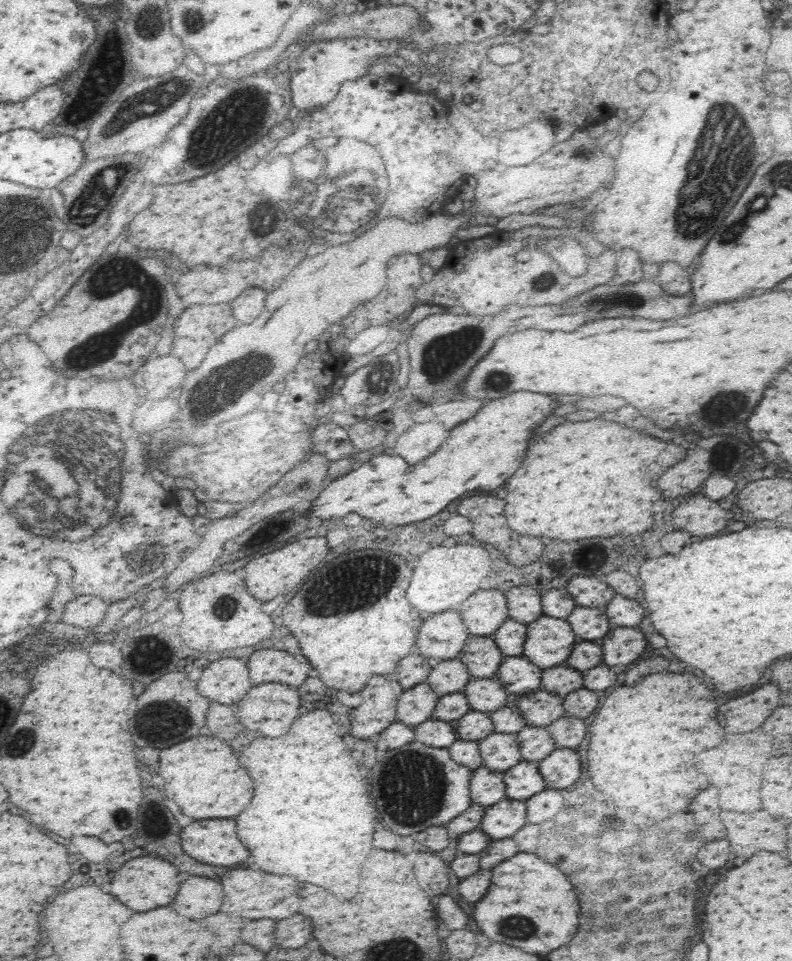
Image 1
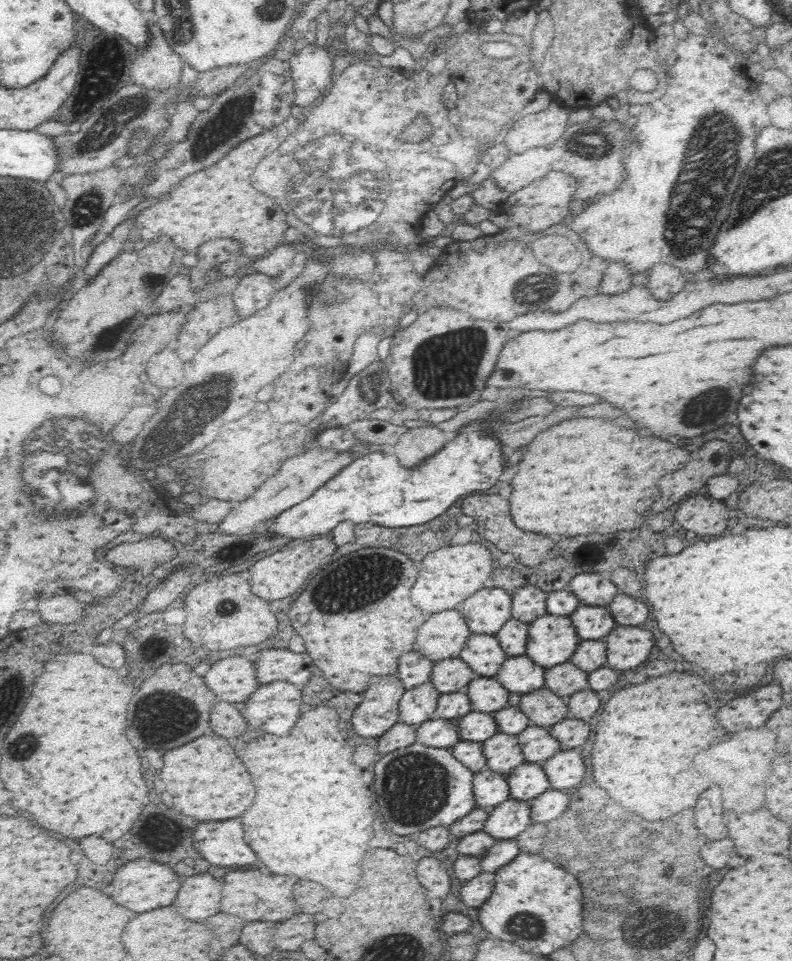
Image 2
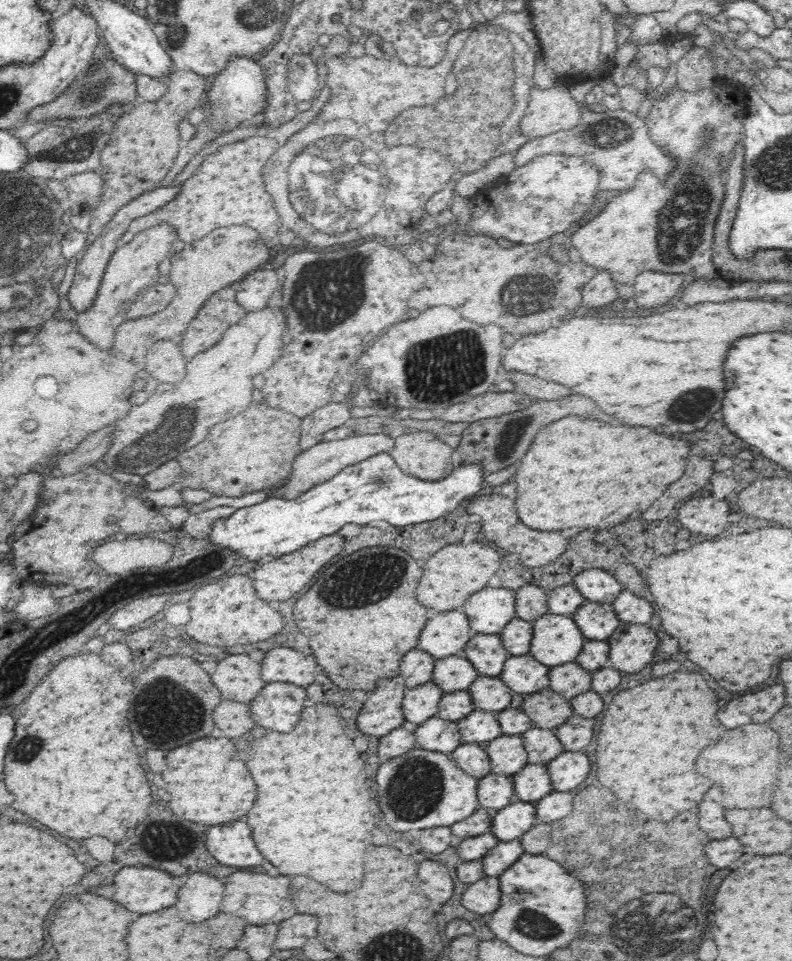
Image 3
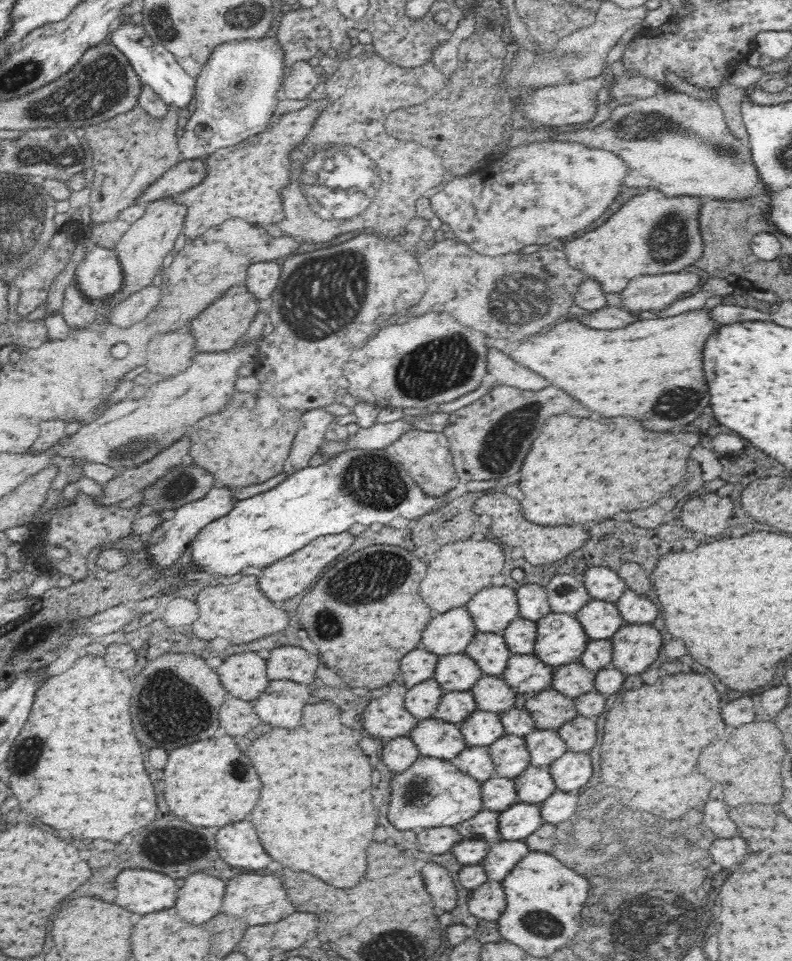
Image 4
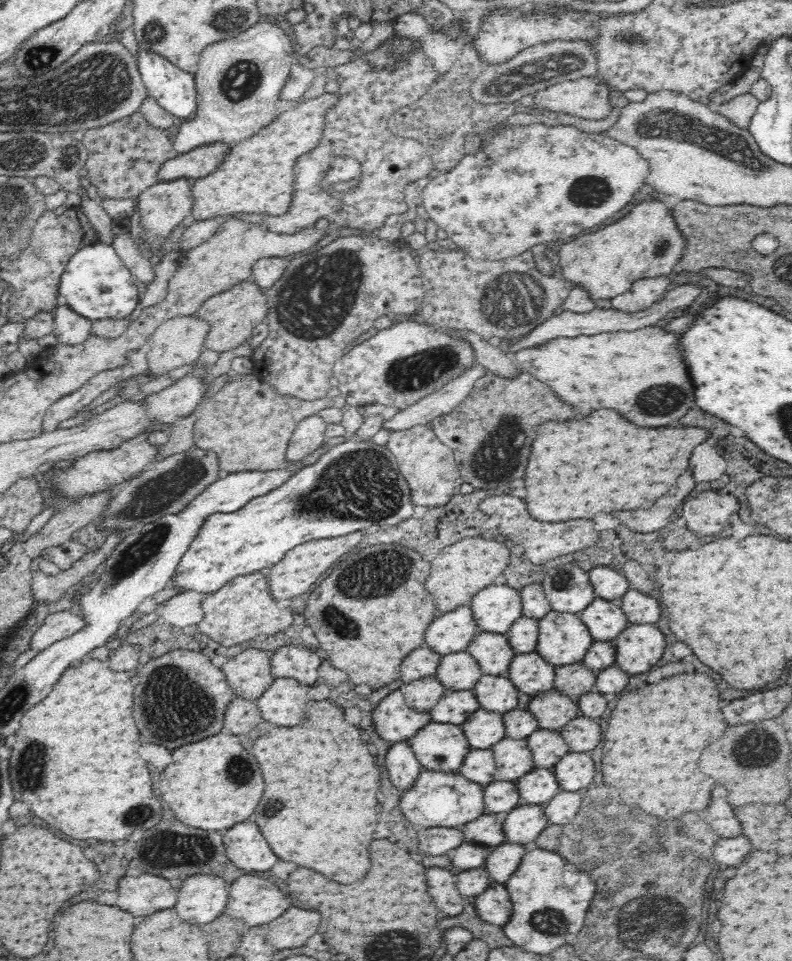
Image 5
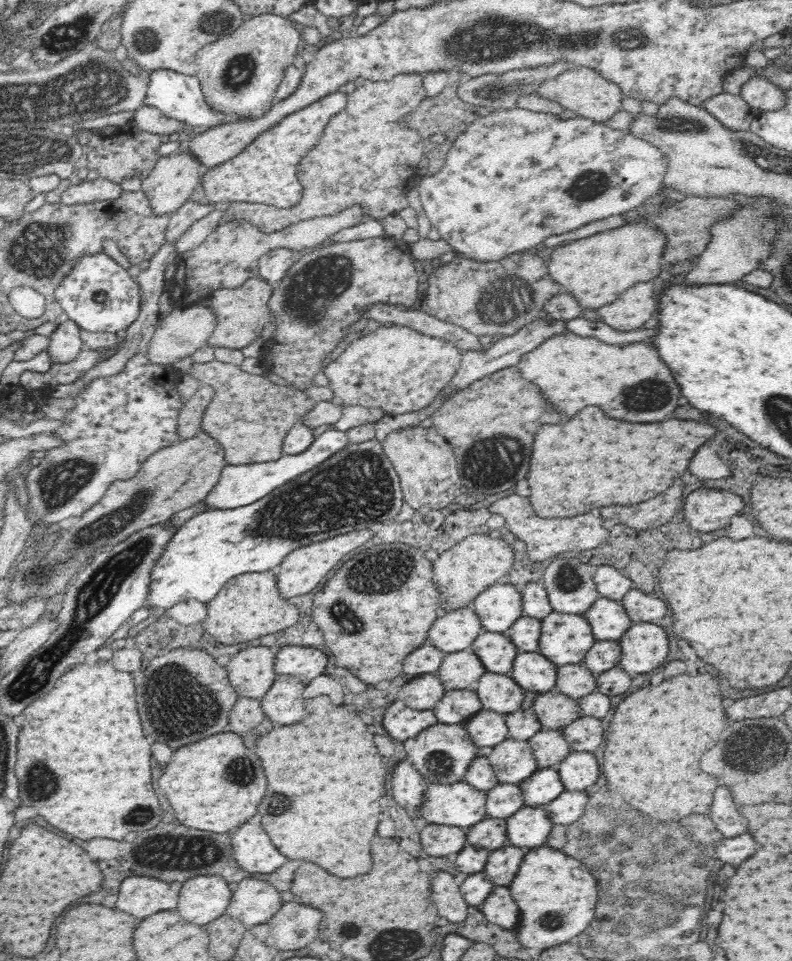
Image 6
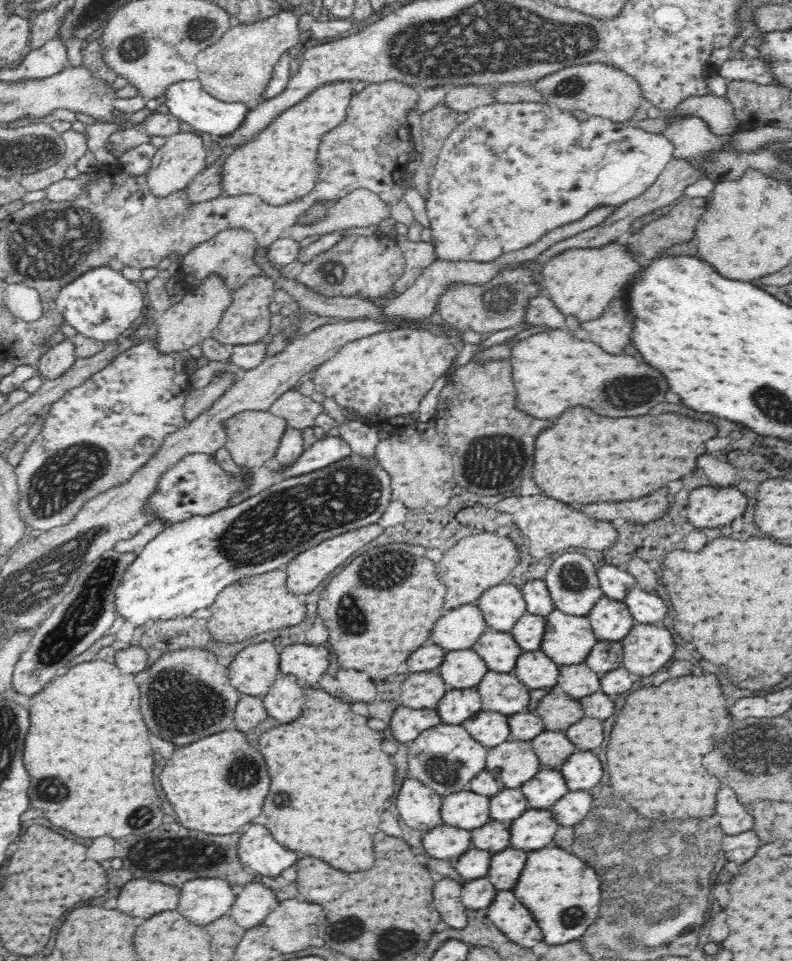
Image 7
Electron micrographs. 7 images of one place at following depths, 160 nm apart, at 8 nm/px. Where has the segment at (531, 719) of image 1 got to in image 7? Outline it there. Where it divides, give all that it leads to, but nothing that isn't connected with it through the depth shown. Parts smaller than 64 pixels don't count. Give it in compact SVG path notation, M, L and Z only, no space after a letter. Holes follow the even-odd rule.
M566 693L546 694L538 702L534 713L542 719L544 730L565 731L569 726L584 718L581 702L578 700Z

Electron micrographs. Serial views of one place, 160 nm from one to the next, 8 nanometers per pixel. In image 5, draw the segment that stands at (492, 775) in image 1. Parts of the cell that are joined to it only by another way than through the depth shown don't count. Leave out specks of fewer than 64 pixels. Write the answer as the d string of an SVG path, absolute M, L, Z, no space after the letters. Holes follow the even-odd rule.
M494 780L485 785L483 799L486 804L484 810L490 814L506 814L522 803L517 783L506 780Z

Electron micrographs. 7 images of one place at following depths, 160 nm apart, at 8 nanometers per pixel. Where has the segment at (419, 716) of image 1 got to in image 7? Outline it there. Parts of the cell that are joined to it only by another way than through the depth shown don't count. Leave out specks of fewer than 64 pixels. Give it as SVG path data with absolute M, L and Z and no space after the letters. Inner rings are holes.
M438 672L410 674L402 684L401 704L411 709L436 709L440 698L446 693L446 684Z

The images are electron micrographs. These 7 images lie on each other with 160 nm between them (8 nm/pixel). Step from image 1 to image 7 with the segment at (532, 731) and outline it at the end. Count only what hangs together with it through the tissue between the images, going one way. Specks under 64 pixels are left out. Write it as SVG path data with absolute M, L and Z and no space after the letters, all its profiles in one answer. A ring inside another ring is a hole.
M543 730L531 740L539 758L540 770L559 769L578 748L568 740L565 731Z

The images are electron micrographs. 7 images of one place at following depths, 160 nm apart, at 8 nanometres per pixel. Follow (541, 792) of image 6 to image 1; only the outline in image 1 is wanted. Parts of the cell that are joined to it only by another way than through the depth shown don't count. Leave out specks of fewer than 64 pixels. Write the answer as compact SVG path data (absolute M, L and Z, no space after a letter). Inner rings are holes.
M520 761L503 771L505 792L508 798L524 801L546 788L537 761Z

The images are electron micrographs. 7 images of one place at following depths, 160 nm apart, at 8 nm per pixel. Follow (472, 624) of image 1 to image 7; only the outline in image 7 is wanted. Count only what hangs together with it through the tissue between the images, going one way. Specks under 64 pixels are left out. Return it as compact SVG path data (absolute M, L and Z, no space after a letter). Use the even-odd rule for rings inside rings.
M513 583L492 586L476 601L487 626L497 632L508 632L527 613L522 590Z

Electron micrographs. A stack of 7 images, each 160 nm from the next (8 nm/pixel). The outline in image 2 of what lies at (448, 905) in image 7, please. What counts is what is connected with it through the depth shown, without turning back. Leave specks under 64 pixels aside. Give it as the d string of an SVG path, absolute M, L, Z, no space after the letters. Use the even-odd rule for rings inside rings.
M422 858L416 866L418 880L430 898L446 898L450 892L450 874L436 858Z

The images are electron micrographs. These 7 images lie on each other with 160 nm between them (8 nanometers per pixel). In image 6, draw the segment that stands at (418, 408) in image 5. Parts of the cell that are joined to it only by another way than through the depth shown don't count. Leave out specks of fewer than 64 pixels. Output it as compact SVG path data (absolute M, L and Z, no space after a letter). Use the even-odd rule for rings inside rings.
M538 318L536 321L532 321L524 328L518 330L518 332L512 336L496 338L492 347L485 351L463 352L459 368L450 378L450 382L447 386L442 388L442 392L440 392L441 404L444 404L448 399L451 399L456 393L459 393L462 389L470 386L473 382L476 382L489 374L498 372L499 370L517 366L523 354L534 350L537 346L548 341L549 338L552 338L554 335L563 335L564 333L570 332L567 327L567 322L568 320L562 320L561 318L549 318L548 320Z

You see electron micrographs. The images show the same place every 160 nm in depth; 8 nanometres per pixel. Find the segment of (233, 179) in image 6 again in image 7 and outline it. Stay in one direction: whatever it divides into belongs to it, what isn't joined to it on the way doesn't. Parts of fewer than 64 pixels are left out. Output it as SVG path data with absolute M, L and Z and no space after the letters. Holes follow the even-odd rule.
M351 82L326 84L279 114L262 132L225 157L220 166L222 194L256 195L274 206L288 205L305 197L318 176L316 162L322 137L344 122L352 92Z

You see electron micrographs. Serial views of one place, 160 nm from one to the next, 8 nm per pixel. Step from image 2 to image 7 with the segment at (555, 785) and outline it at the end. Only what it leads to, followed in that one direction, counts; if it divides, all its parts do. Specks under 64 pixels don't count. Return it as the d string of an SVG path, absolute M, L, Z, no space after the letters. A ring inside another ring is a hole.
M576 750L566 759L559 770L570 791L590 791L592 786L596 786L604 778L604 768L592 752Z

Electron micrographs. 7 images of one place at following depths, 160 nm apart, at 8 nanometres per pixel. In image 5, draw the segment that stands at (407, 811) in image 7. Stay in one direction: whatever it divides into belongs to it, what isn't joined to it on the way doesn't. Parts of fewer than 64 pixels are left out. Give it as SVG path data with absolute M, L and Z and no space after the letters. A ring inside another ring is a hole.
M407 741L396 742L394 746L390 746L384 762L392 784L396 784L403 791L408 790L412 782L416 782L416 777L420 775L422 769L420 761Z

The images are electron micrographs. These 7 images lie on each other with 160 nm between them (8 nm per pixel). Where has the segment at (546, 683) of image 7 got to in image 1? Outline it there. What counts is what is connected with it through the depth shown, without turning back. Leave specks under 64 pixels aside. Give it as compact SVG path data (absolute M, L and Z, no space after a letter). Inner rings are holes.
M522 656L506 658L496 674L502 686L514 694L527 694L540 688L540 668Z

